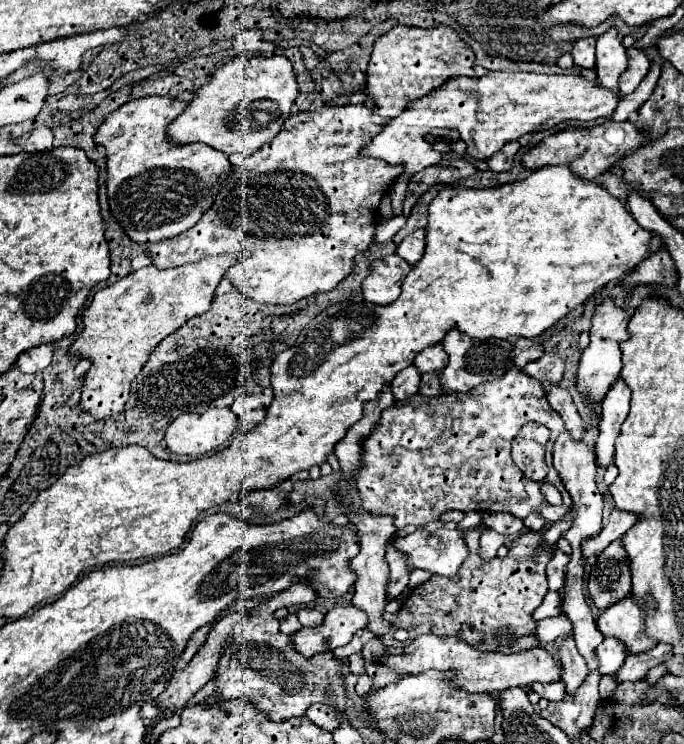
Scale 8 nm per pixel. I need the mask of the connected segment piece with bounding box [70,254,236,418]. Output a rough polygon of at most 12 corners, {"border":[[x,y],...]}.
{"border":[[234,254],[150,264],[84,310],[82,408],[122,412],[162,338],[210,308]]}

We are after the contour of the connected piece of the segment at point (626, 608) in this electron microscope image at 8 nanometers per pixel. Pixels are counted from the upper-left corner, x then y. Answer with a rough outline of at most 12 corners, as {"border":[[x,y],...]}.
{"border":[[630,596],[596,624],[632,656],[658,644],[644,634],[644,610]]}

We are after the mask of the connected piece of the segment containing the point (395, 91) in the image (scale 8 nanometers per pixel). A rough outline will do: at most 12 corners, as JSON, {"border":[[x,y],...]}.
{"border":[[394,26],[374,42],[366,84],[396,118],[474,52],[450,26]]}

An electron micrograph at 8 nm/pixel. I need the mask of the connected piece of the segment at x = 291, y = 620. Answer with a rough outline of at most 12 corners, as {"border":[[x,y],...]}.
{"border":[[296,614],[280,622],[280,630],[288,636],[294,636],[300,626]]}

